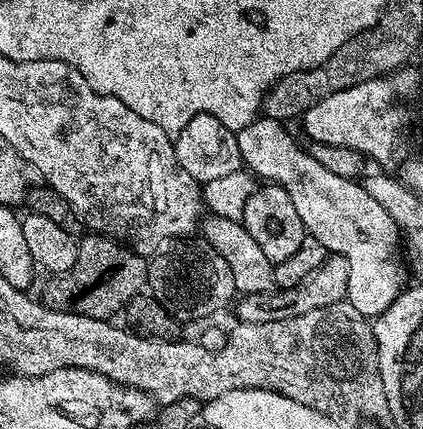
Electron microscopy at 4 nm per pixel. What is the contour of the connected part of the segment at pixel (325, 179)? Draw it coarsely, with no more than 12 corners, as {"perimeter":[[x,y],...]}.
{"perimeter":[[266,116],[236,131],[242,165],[287,190],[306,233],[349,267],[376,318],[407,280],[397,224]]}

